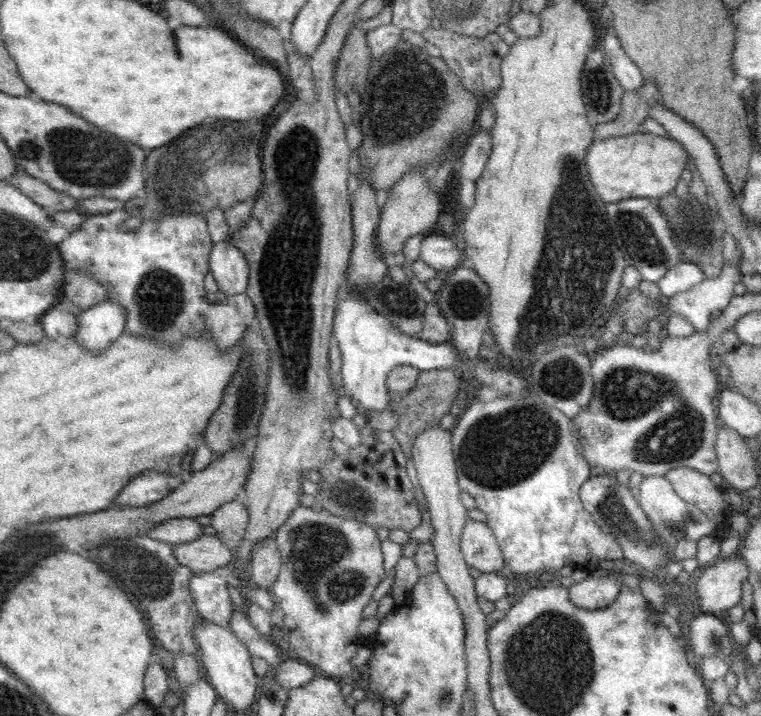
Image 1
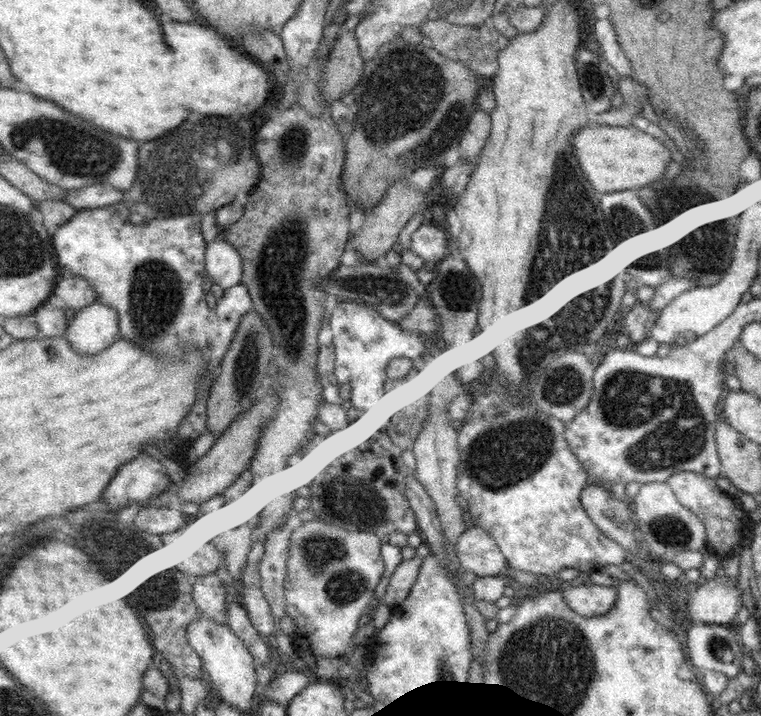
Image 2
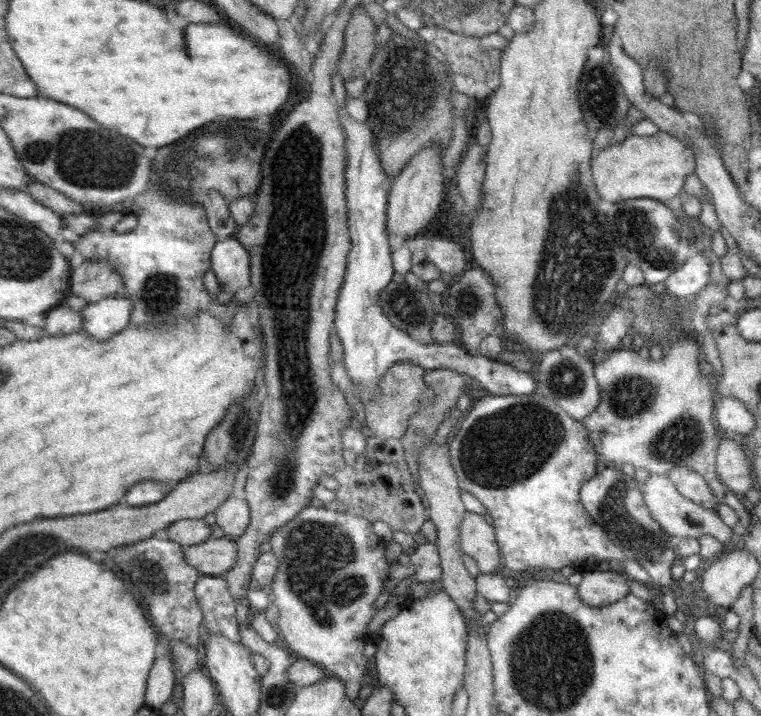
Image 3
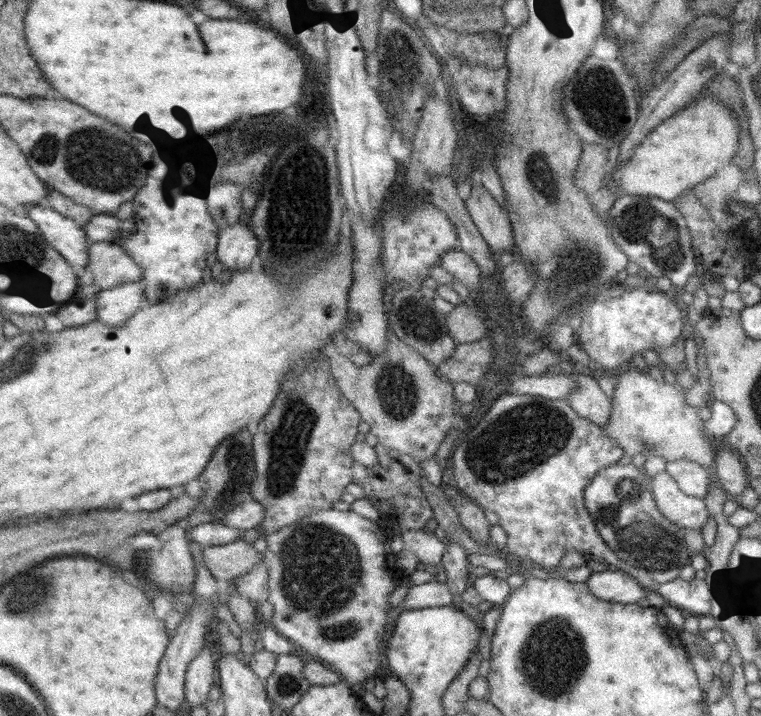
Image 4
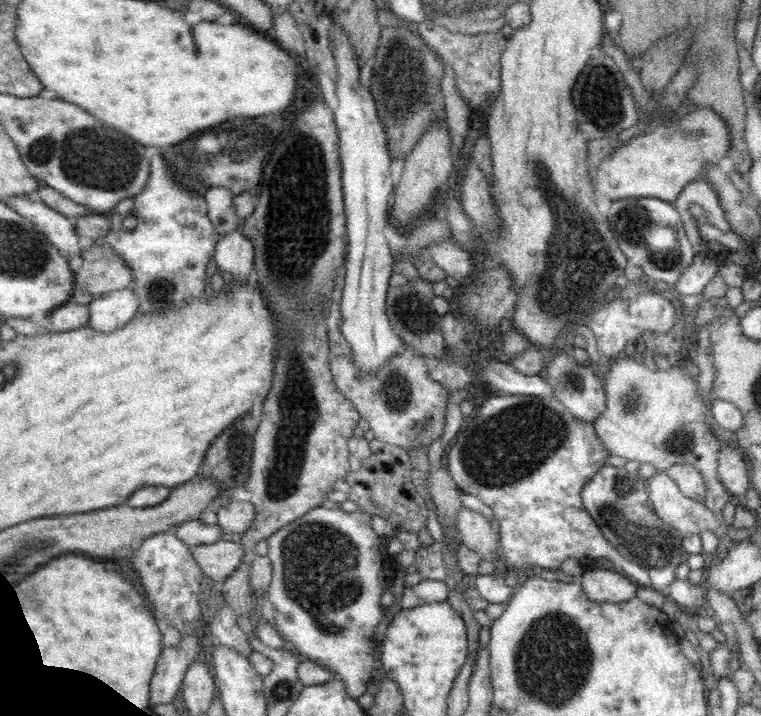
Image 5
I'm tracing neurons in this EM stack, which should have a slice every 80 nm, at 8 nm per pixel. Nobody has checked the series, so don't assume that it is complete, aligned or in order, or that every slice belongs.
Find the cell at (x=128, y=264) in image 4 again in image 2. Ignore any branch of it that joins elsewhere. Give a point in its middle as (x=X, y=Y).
(x=75, y=293)

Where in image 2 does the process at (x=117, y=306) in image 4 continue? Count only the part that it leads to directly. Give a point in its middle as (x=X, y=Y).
(x=96, y=327)

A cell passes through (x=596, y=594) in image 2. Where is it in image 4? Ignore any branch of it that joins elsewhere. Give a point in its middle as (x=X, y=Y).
(x=608, y=585)

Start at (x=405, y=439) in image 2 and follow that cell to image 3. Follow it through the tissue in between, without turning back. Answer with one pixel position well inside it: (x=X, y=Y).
(x=446, y=386)

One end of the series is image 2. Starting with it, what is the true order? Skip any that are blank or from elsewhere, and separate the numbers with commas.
2, 1, 3, 5, 4

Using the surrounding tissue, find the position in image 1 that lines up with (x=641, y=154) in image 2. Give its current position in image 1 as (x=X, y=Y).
(x=645, y=161)

